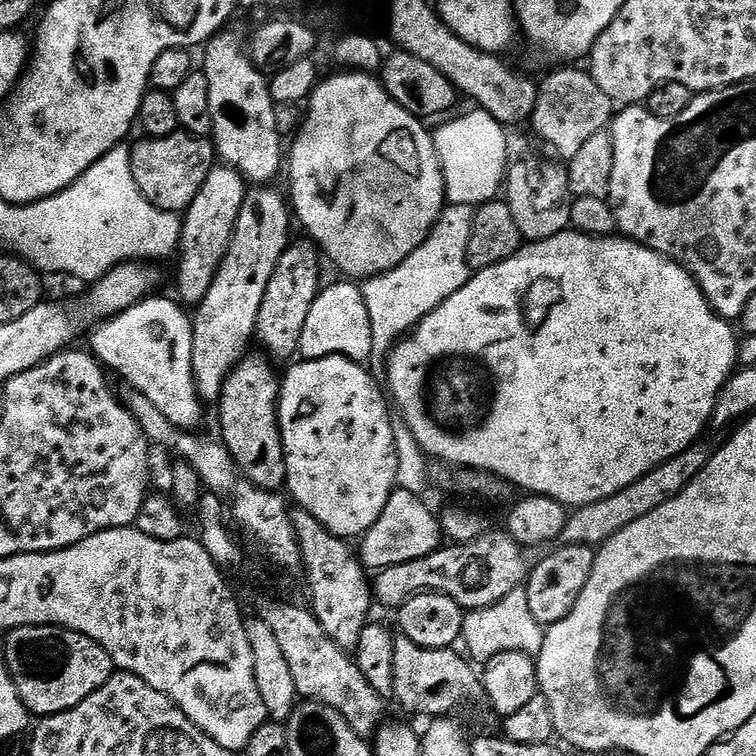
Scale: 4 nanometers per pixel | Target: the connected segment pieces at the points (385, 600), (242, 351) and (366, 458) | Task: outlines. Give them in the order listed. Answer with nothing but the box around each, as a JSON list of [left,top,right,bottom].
[[371,531,530,610],[192,186,294,405],[280,356,398,538]]

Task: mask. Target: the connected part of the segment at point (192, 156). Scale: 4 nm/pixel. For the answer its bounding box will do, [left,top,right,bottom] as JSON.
[130,130,217,214]

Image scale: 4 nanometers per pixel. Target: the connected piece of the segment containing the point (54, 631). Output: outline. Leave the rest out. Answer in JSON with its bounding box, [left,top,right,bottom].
[2,626,114,718]

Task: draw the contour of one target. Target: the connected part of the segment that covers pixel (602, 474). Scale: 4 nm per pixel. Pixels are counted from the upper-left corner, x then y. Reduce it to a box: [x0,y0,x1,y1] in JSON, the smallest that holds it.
[386,230,738,510]

